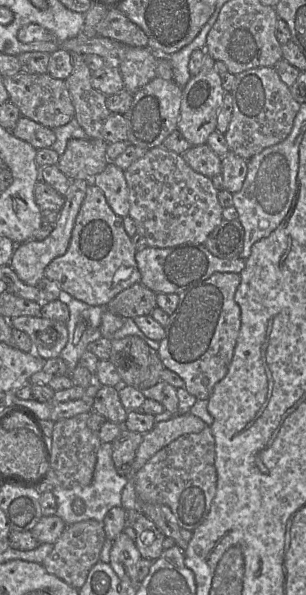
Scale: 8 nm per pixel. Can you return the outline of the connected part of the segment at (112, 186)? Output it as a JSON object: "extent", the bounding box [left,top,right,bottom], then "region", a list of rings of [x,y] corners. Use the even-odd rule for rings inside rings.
{"extent":[90,161,129,218],"region":[[[110,161],[90,183],[102,190],[108,205],[116,215],[121,218],[129,216],[128,186],[123,170]]]}

